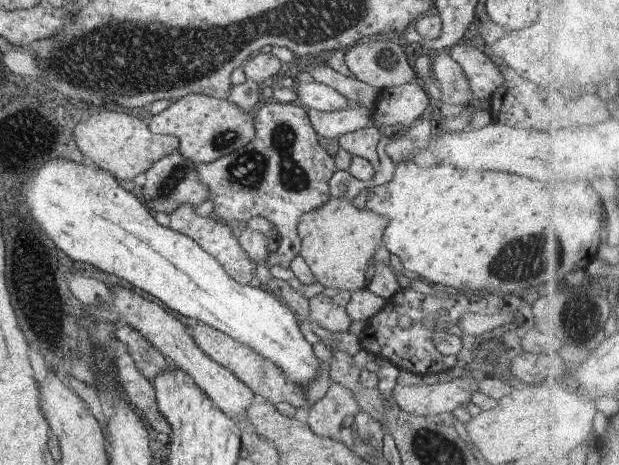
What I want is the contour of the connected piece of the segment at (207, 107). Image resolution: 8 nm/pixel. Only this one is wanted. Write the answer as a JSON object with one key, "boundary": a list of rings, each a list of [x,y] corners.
{"boundary":[[[192,93],[172,101],[167,109],[153,116],[149,129],[154,134],[178,137],[178,151],[195,165],[210,163],[248,145],[254,139],[254,112],[246,113],[232,101]]]}

